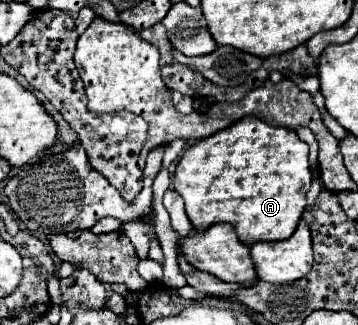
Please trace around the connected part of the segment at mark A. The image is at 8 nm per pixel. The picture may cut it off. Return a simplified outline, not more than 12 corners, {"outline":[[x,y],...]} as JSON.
{"outline":[[242,117],[174,171],[194,229],[284,241],[312,185],[292,129]]}

